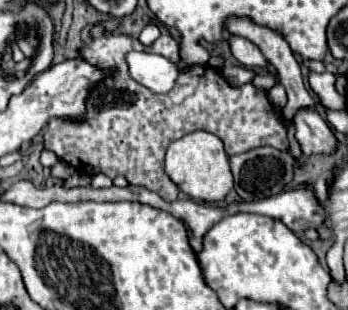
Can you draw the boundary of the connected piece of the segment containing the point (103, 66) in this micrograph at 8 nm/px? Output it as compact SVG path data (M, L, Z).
M103 25L91 27L91 39L79 49L79 57L101 71L111 71L111 75L103 77L103 81L91 89L85 103L87 111L81 121L55 117L47 123L45 131L45 149L53 151L79 173L105 173L111 179L123 175L131 185L143 185L159 193L163 199L175 201L179 189L163 171L163 157L169 143L187 133L201 129L217 135L225 143L229 155L239 155L265 145L289 149L283 117L269 103L265 89L255 87L253 83L231 87L219 69L191 65L179 71L177 83L169 93L159 95L129 77L125 61L129 51L157 53L173 63L181 59L179 43L169 33L145 47L131 35L109 33Z

